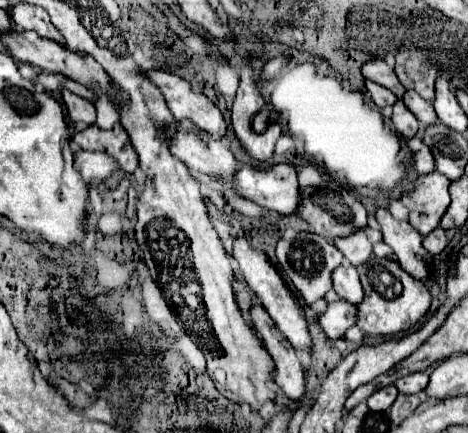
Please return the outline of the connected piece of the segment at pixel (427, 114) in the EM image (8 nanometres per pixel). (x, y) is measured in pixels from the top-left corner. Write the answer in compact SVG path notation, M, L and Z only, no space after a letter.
M406 90L406 94L402 96L402 102L404 102L404 106L418 118L418 122L422 124L422 126L430 126L430 124L434 124L438 118L436 118L436 112L434 112L434 108L432 108L432 102L426 102L426 100L422 100L414 90Z

